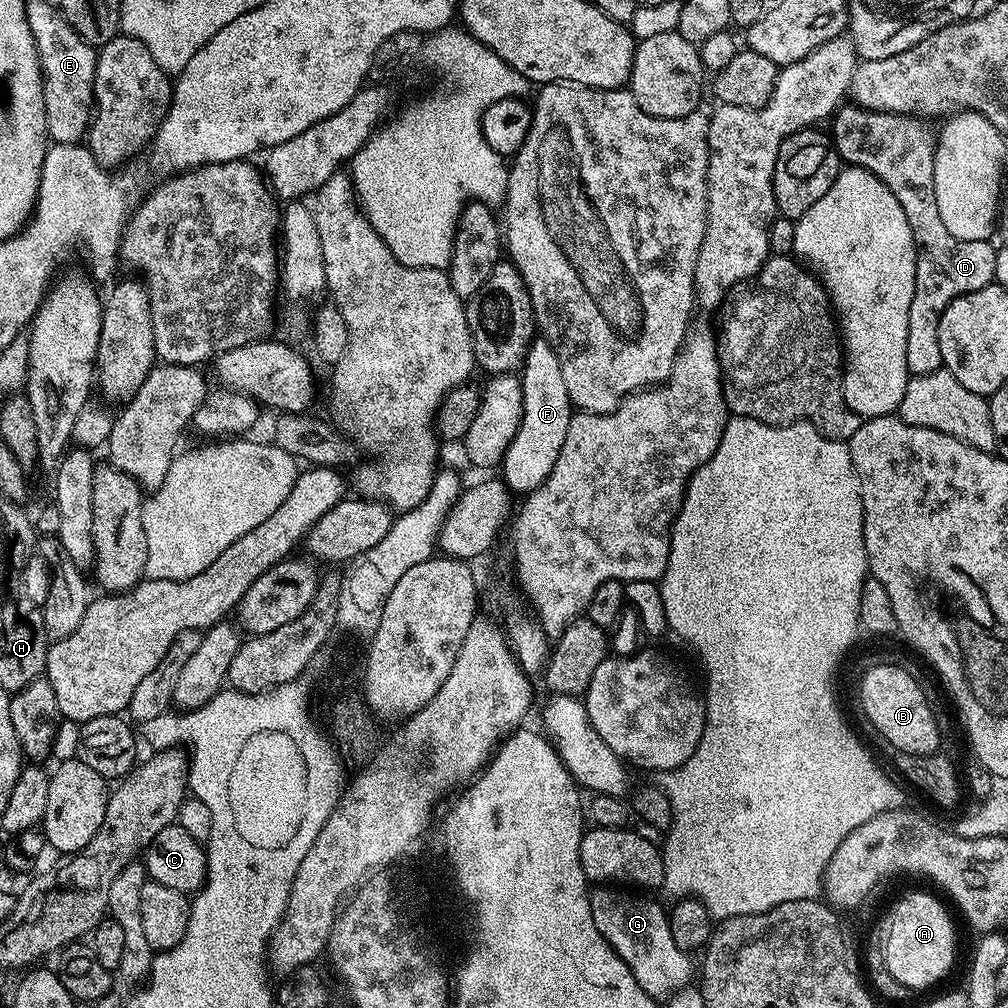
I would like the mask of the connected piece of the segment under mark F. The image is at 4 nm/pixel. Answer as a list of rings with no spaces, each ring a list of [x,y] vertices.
[[[543,338],[533,339],[529,344],[524,367],[519,369],[518,375],[522,386],[522,422],[518,426],[518,434],[514,434],[514,442],[510,442],[504,455],[502,479],[508,485],[509,493],[527,494],[543,482],[550,470],[554,470],[562,442],[566,442],[566,430],[570,430],[574,409],[570,394],[566,394],[566,381],[562,379],[562,366],[558,366],[558,354],[554,354]]]

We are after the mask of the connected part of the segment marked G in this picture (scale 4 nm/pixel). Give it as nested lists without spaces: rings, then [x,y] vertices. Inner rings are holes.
[[[596,886],[588,893],[590,914],[594,918],[594,926],[598,926],[598,934],[602,934],[602,938],[606,938],[618,958],[622,958],[622,962],[630,966],[638,986],[642,986],[642,990],[646,990],[646,994],[653,1000],[664,1002],[693,983],[693,957],[683,952],[678,942],[674,942],[670,934],[666,908],[658,901],[647,900],[644,896],[647,895],[637,894],[632,890],[621,890],[616,886]]]

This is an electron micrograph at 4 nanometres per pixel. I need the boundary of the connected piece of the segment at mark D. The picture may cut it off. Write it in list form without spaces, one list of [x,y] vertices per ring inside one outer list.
[[[841,107],[831,117],[832,144],[845,165],[870,170],[870,174],[886,182],[890,194],[906,210],[906,222],[910,222],[916,247],[914,298],[910,298],[910,319],[906,322],[906,366],[912,376],[937,372],[944,367],[942,346],[938,346],[938,322],[954,298],[982,290],[995,281],[998,248],[987,240],[959,240],[946,230],[932,189],[938,136],[927,119],[851,107]]]

